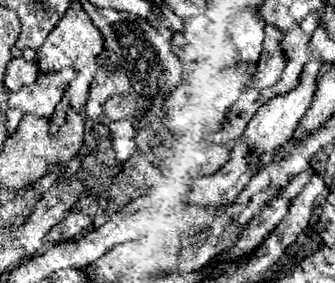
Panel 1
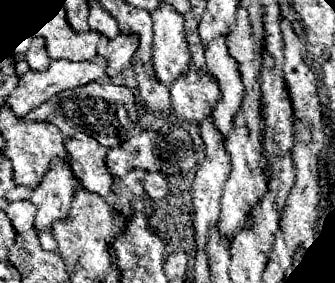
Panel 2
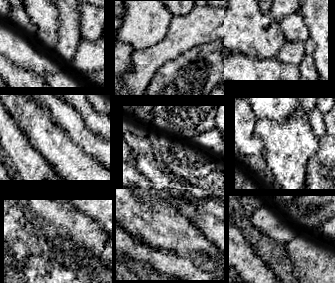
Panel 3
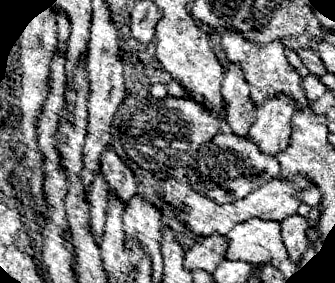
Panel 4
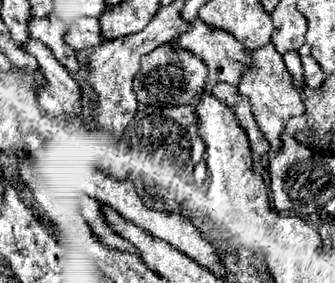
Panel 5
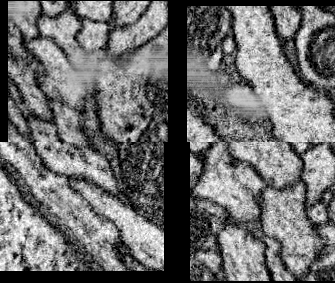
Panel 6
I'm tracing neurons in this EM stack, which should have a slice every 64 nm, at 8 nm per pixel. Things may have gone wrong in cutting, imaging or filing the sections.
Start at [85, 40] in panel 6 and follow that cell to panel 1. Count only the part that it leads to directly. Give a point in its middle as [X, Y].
[194, 42]

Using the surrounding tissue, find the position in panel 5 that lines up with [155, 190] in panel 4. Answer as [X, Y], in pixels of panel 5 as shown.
[112, 116]

